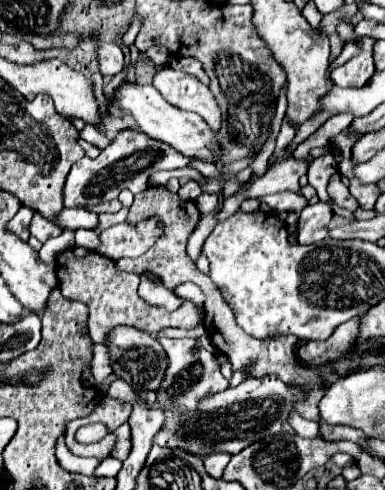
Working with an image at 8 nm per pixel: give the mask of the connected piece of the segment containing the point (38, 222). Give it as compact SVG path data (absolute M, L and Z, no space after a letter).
M35 212L33 220L31 220L31 236L35 236L39 242L47 242L53 236L59 236L61 228L53 226L47 218L43 218L39 212Z

